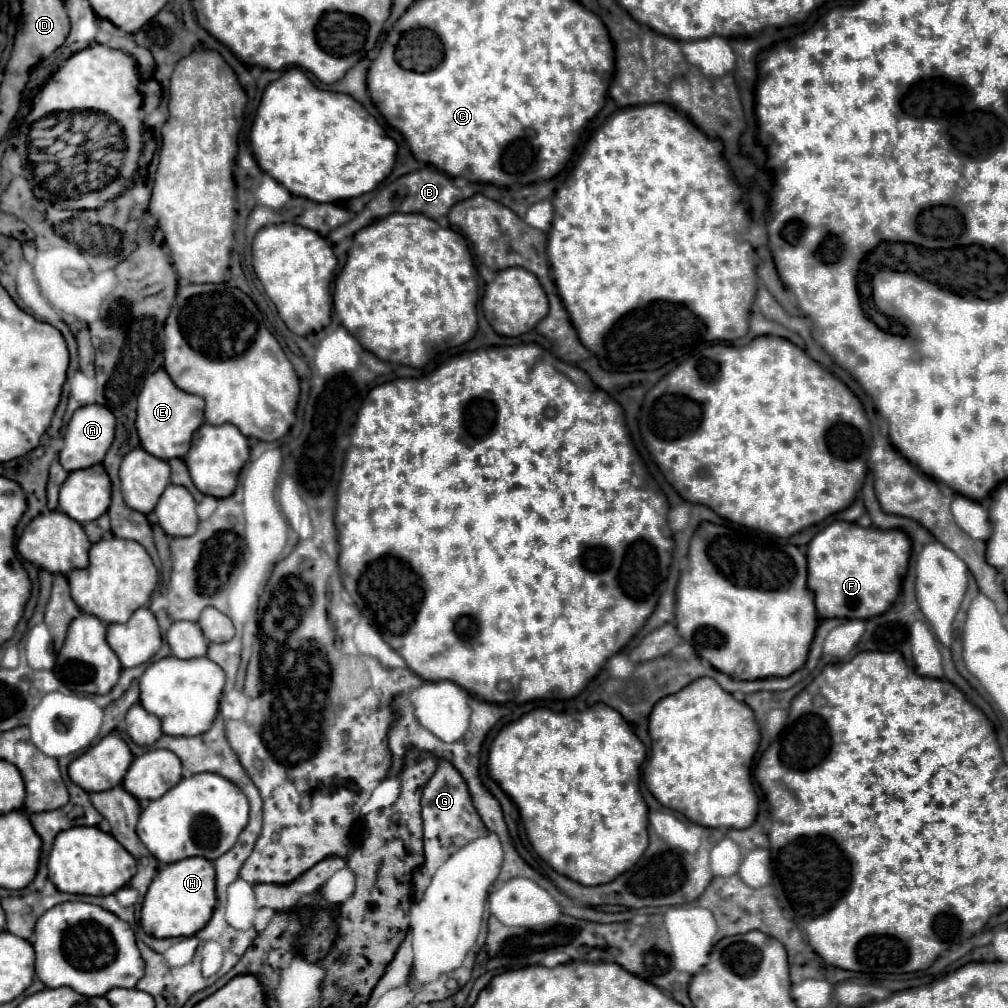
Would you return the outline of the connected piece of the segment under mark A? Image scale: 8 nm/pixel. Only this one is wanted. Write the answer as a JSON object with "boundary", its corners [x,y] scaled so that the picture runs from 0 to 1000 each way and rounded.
{"boundary":[[[85,402],[75,406],[71,416],[65,422],[65,432],[63,432],[63,443],[60,447],[60,459],[65,467],[75,467],[75,465],[85,465],[91,461],[101,459],[105,447],[109,445],[115,430],[115,414],[113,410],[103,404],[103,402]]]}

